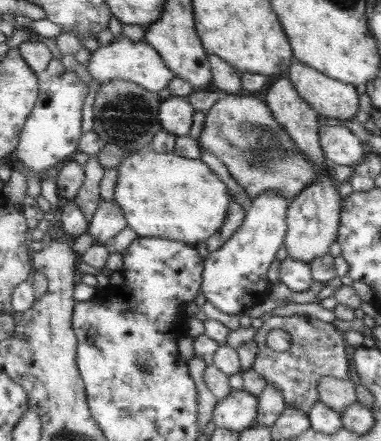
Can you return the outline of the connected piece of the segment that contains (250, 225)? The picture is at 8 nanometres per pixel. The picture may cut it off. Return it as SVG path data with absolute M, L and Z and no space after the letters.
M273 190L258 193L256 196L255 199L249 201L243 220L233 235L219 249L209 251L205 260L202 261L200 291L203 292L206 301L209 301L221 314L239 315L249 307L268 299L267 291L270 281L267 280L267 268L275 259L275 252L282 245L286 234L285 210L287 210L288 201L279 197L280 195Z

